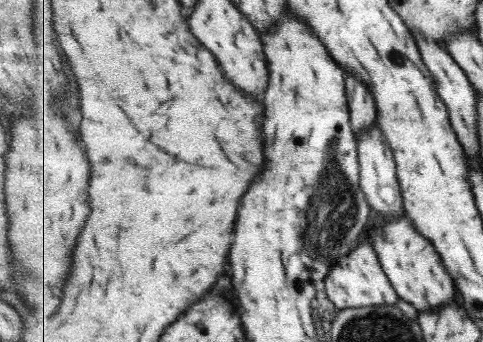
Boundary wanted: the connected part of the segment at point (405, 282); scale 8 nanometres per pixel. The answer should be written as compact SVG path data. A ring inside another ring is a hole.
M405 214L384 221L383 226L377 228L373 236L373 246L376 248L384 272L392 281L400 298L411 302L419 312L433 311L453 303L456 284L449 275L436 245L417 231L412 220Z

